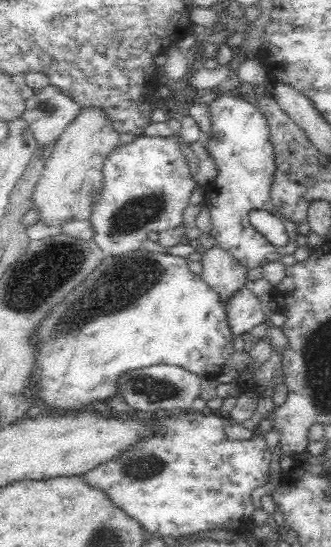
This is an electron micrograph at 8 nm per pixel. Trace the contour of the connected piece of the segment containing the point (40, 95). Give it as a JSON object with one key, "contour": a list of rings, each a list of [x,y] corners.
{"contour":[[[48,84],[25,100],[26,111],[22,119],[32,131],[37,149],[52,147],[70,123],[76,121],[81,107],[74,100],[59,93]]]}

